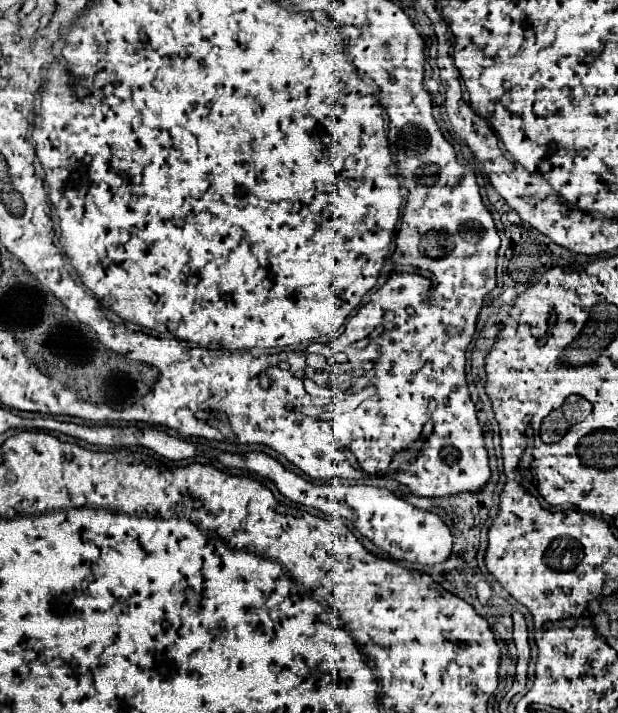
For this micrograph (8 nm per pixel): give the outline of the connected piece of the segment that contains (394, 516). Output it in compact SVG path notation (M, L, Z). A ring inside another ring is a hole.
M247 452L245 456L246 469L257 472L275 482L277 490L303 506L323 510L331 514L331 518L351 520L355 528L369 538L377 548L387 552L393 560L411 562L411 564L441 564L449 558L453 548L453 536L443 520L429 512L411 506L409 502L397 498L393 492L385 488L377 488L362 482L345 481L339 478L332 479L331 483L315 483L301 478L293 470L287 470L281 462L265 452Z

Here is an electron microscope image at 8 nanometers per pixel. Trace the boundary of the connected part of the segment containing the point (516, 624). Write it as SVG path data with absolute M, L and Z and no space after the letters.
M515 610L513 614L513 642L515 642L515 648L517 648L517 670L519 670L519 676L515 676L515 682L519 684L525 684L523 680L527 680L525 672L527 670L527 658L529 658L529 642L527 642L527 626L525 626L525 618L519 610Z

